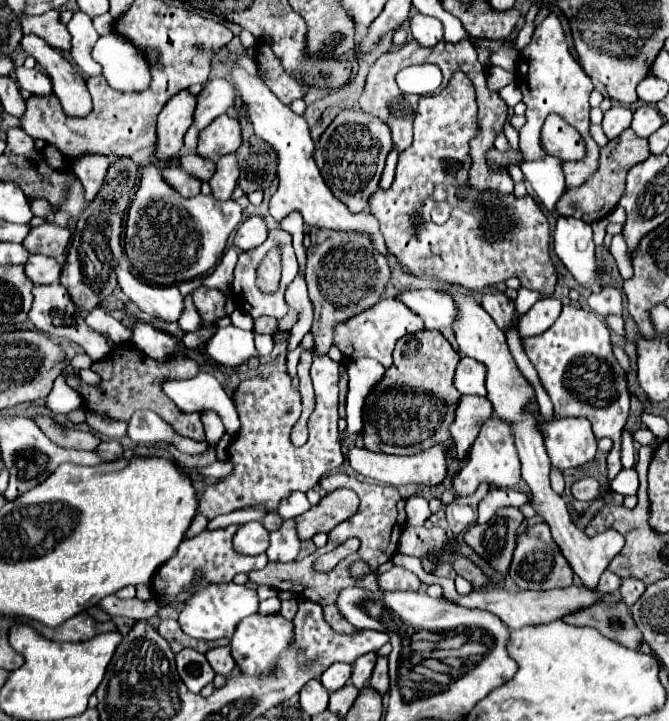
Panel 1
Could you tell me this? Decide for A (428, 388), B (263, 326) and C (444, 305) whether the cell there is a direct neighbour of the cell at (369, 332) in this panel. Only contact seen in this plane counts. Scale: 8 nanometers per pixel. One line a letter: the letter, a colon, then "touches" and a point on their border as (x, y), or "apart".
A: touches (397, 340)
B: apart
C: touches (412, 310)

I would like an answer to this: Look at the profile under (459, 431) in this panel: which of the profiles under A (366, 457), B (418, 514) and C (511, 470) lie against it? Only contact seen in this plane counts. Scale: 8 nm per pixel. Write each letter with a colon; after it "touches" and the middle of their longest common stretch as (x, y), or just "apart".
A: touches (455, 447)
B: apart
C: touches (476, 437)

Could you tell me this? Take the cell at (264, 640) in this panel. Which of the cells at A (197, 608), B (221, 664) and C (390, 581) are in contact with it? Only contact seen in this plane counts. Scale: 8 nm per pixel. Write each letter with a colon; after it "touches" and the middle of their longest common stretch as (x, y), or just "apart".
A: touches (241, 622)
B: touches (232, 655)
C: apart

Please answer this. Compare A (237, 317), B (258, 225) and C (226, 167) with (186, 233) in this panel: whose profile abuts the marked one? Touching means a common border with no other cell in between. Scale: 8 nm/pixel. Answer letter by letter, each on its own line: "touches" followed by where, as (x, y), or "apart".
A: apart
B: touches (235, 230)
C: touches (219, 199)

